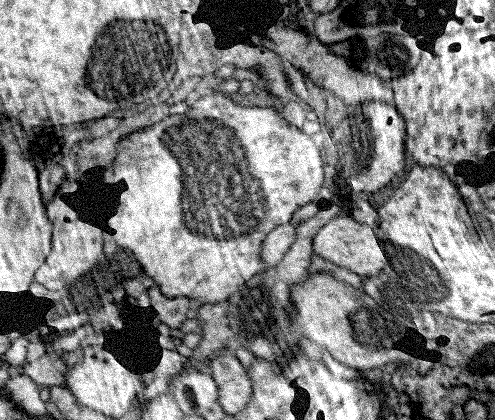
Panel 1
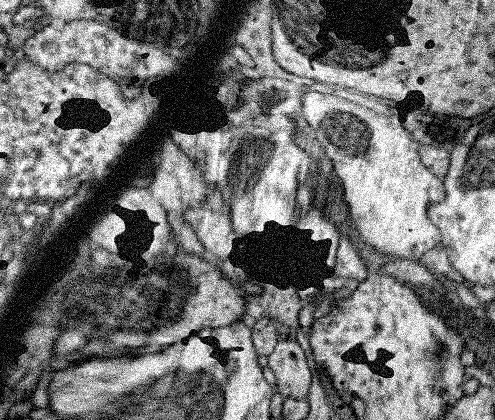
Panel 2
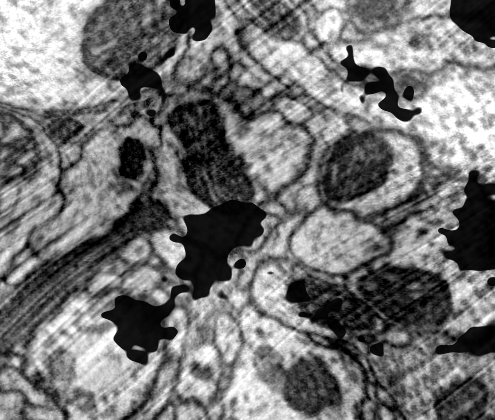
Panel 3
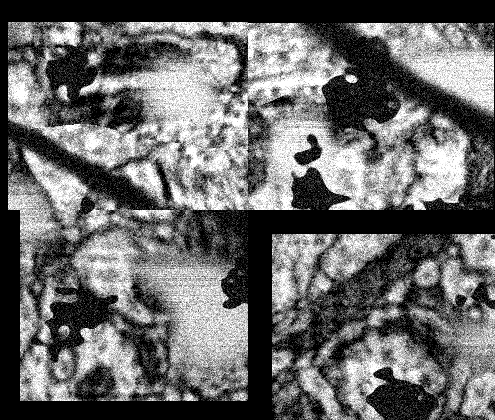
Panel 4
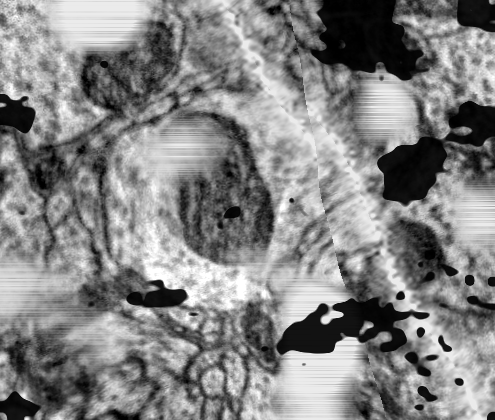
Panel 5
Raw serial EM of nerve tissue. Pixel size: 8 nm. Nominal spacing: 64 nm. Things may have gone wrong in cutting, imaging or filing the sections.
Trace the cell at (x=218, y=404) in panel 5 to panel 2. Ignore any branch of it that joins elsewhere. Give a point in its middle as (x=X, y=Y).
(x=293, y=411)

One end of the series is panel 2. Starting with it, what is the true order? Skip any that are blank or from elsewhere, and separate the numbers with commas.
2, 3, 4, 1, 5

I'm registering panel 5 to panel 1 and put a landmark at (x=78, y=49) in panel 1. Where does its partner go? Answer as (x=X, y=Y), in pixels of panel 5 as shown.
(x=76, y=51)

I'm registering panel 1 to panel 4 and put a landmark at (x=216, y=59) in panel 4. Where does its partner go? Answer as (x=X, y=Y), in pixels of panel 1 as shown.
(x=463, y=0)

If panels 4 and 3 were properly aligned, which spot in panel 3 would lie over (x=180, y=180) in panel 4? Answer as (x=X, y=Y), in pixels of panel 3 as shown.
(x=448, y=156)

